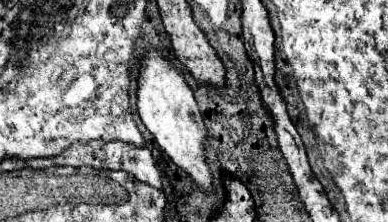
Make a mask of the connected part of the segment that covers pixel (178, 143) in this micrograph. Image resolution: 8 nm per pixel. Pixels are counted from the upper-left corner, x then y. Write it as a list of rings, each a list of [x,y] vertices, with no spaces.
[[[150,52],[140,62],[140,78],[138,78],[138,114],[144,126],[152,132],[158,146],[172,158],[172,162],[188,172],[192,182],[206,192],[214,190],[214,176],[206,162],[206,126],[200,114],[200,108],[194,100],[190,86],[178,68],[172,66],[160,52]]]

